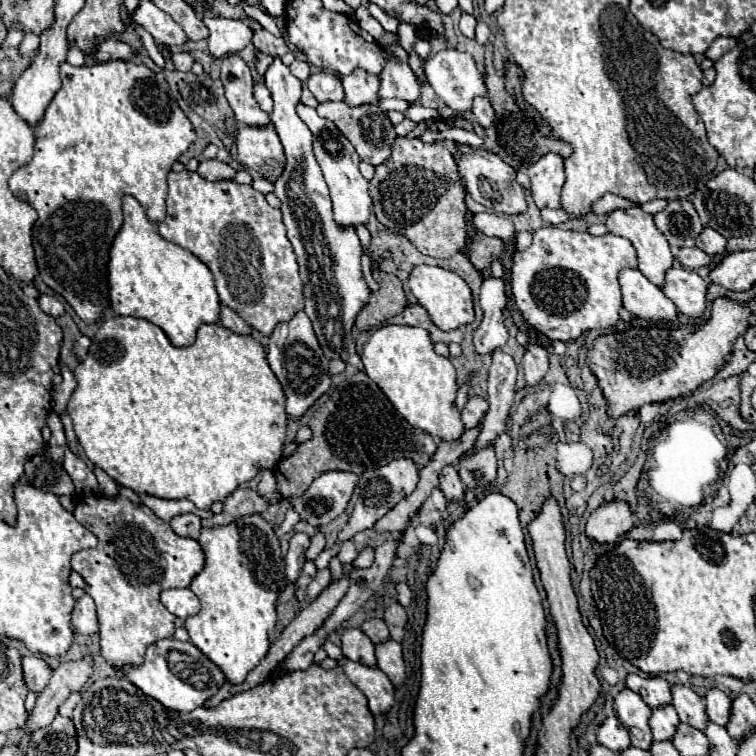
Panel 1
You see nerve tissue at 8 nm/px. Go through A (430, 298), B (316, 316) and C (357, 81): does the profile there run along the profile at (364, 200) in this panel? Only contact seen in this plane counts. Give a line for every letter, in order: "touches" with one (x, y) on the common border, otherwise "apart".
A: apart
B: touches (320, 168)
C: apart

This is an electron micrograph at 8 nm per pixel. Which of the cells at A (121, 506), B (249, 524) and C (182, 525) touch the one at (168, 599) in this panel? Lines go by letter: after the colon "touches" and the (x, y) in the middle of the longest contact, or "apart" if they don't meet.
A: touches (163, 603)
B: touches (198, 599)
C: apart

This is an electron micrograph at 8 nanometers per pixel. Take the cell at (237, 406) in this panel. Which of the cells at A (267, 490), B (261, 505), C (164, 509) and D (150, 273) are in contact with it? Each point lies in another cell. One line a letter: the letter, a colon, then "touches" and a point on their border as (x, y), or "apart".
A: touches (265, 469)
B: touches (232, 490)
C: touches (175, 498)
D: touches (163, 330)

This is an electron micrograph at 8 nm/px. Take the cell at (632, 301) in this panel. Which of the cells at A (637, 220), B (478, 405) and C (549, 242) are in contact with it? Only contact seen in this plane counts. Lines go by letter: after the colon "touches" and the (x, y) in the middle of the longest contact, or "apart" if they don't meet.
A: touches (648, 278)
B: apart
C: touches (619, 283)

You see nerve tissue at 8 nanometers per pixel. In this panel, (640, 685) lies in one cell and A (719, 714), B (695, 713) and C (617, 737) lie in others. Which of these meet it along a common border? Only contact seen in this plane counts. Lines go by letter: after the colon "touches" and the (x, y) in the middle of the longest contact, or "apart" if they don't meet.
A: apart
B: touches (671, 694)
C: apart

